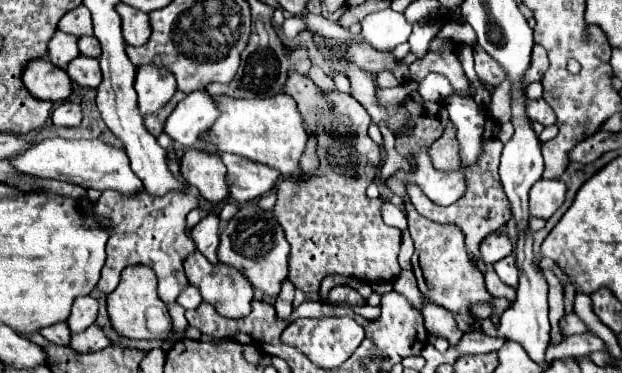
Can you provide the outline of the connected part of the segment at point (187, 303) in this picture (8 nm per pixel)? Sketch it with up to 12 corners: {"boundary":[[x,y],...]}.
{"boundary":[[192,284],[178,296],[188,310],[198,308],[202,296]]}

